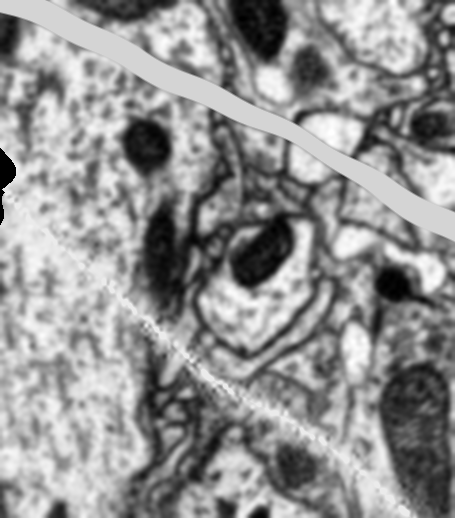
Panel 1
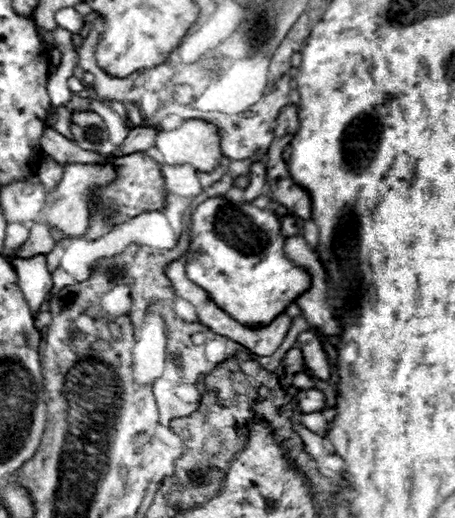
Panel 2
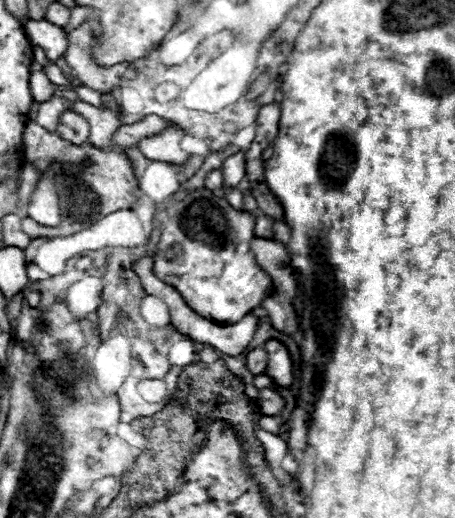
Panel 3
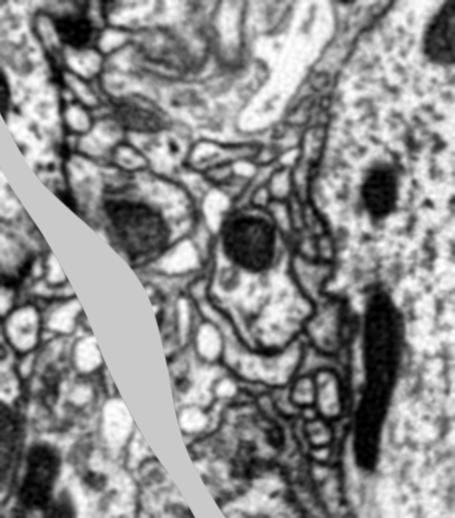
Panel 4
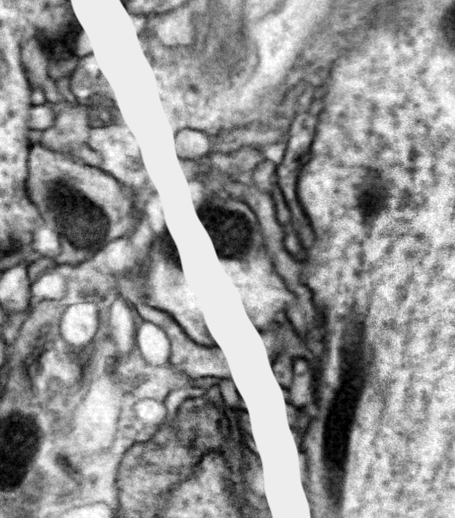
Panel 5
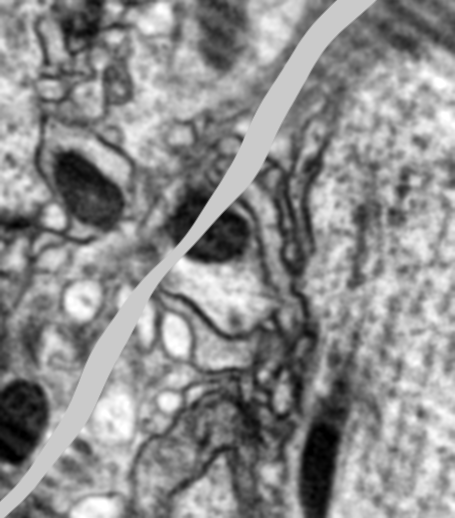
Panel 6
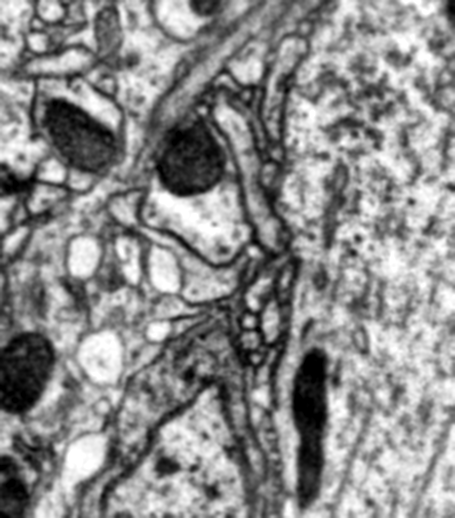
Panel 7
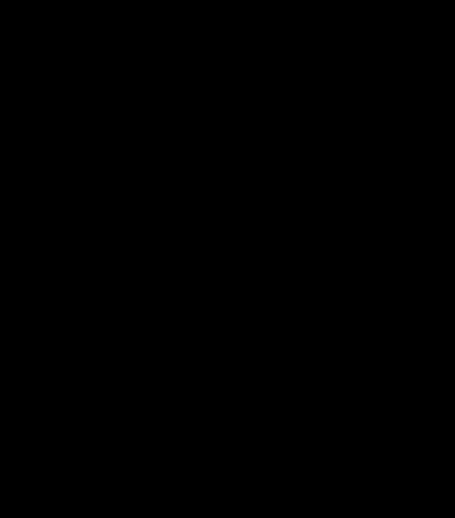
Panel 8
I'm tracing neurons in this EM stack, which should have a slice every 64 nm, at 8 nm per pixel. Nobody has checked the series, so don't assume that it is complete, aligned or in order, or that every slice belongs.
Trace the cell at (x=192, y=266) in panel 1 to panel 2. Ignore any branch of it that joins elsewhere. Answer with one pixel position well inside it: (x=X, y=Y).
(x=310, y=232)

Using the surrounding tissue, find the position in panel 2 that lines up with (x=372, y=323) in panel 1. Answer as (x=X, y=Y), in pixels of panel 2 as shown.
(x=137, y=308)

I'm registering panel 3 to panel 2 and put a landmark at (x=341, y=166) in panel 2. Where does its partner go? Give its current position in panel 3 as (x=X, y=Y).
(x=320, y=174)

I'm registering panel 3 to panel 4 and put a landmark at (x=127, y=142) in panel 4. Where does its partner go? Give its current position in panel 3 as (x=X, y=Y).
(x=79, y=113)

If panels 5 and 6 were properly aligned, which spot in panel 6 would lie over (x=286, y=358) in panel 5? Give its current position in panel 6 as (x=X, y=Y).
(x=272, y=365)

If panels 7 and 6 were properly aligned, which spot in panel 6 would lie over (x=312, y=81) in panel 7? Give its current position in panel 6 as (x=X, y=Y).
(x=340, y=161)

